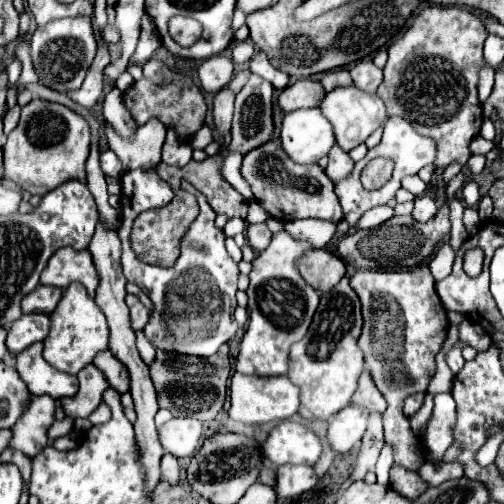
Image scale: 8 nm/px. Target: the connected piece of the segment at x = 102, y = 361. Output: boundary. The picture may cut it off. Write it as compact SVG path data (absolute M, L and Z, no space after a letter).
M110 348L98 352L94 364L104 372L104 376L106 376L108 382L110 382L110 386L116 388L120 394L124 394L124 392L130 390L128 368L110 352Z

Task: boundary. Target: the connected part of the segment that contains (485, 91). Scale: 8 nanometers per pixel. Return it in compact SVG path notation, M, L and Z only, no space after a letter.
M486 66L480 72L480 84L478 84L478 92L480 92L480 102L486 102L486 98L490 96L494 86L494 68Z

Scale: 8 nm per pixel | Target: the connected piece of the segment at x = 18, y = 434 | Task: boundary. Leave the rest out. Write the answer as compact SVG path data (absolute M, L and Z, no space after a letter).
M32 396L32 402L28 406L28 410L24 412L24 416L12 426L12 440L10 440L10 448L24 452L26 456L36 456L36 452L40 452L44 446L48 446L48 428L54 422L54 400L50 396Z

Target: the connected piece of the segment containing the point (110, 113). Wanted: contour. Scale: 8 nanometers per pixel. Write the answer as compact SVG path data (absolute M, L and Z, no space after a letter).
M114 86L106 96L104 96L104 118L116 128L120 136L132 136L136 130L136 122L130 120L126 114L126 108L122 104L122 92Z

